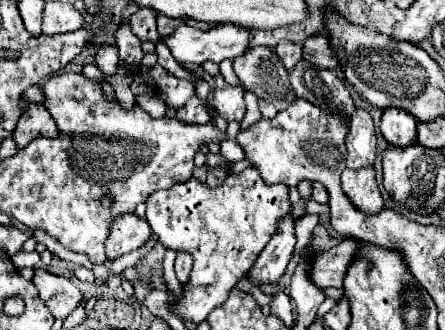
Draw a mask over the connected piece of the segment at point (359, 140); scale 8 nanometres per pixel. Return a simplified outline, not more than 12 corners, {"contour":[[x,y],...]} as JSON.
{"contour":[[357,109],[347,133],[347,169],[375,161],[375,127]]}

